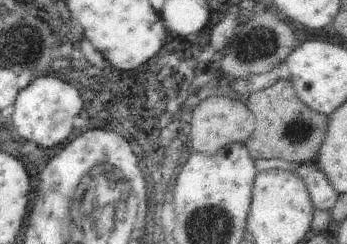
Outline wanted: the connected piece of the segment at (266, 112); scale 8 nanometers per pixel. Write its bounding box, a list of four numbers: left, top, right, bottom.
[244,79,329,165]

